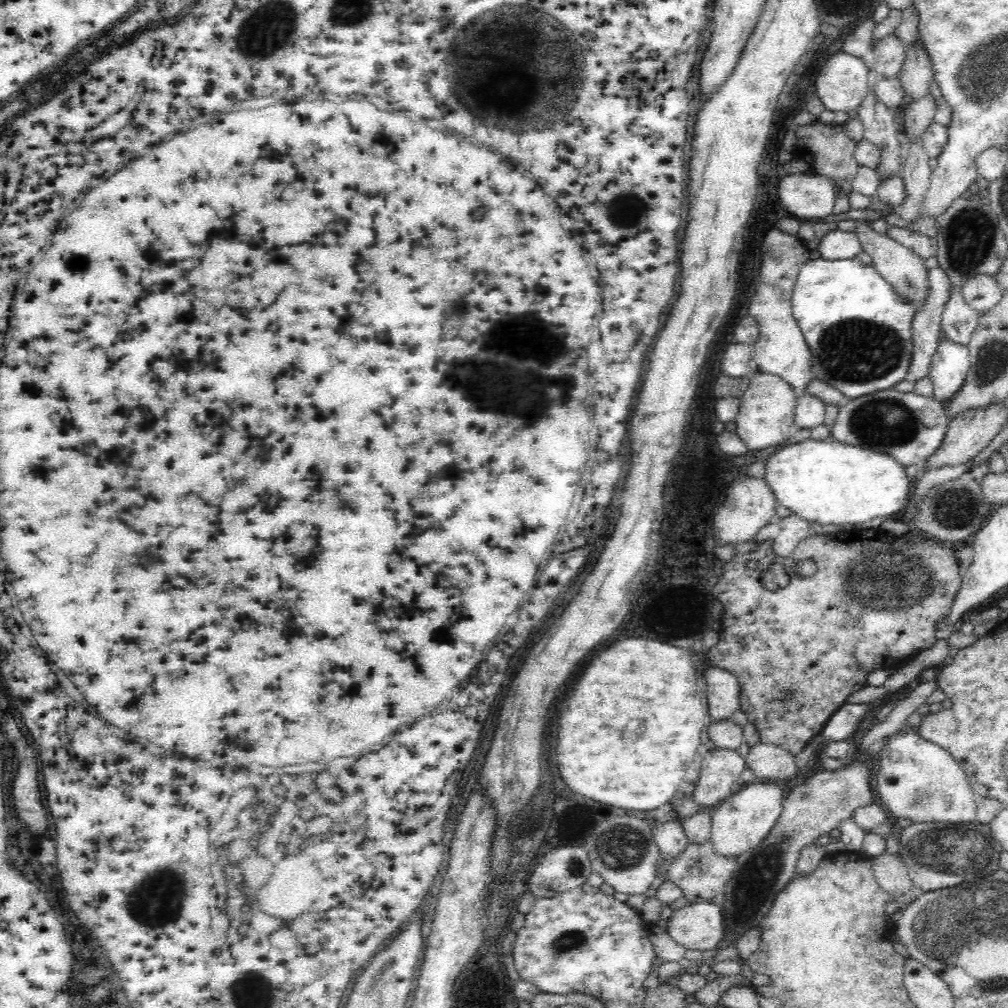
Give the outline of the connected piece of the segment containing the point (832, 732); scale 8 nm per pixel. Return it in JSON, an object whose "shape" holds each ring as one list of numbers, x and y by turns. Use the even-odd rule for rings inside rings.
{"shape":[[845,703,828,718,820,734,830,741,851,739,868,707,867,704]]}

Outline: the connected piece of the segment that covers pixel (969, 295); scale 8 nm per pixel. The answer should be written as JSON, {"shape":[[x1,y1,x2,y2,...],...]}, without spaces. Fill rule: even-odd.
{"shape":[[970,276,962,288,964,300,980,314,994,308,1002,298,1003,290,992,276]]}

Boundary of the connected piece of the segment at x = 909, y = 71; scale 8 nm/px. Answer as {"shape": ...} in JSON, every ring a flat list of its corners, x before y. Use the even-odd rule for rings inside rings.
{"shape":[[920,40,906,49,906,60,898,76,905,95,913,100,921,99,929,94,930,84,933,80,930,55,926,53]]}

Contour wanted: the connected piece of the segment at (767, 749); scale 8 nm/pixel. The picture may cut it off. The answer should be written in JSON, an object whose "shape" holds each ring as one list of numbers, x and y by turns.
{"shape":[[757,743,750,747,744,766,754,773,753,782,792,779,797,774,795,758,784,748]]}

